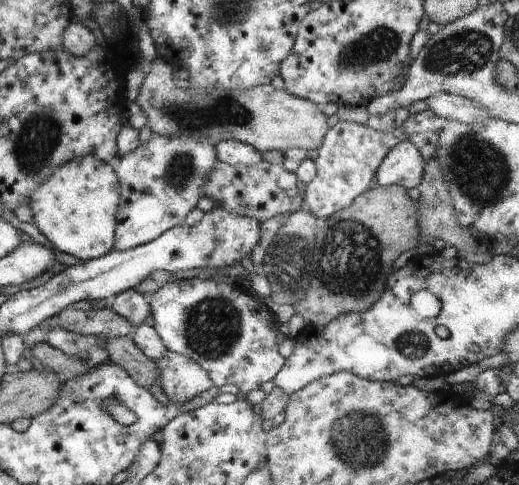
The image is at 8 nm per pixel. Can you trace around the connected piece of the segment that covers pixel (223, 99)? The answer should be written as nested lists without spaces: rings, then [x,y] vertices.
[[[159,55],[151,61],[152,69],[145,75],[135,102],[146,114],[147,125],[154,135],[183,140],[208,140],[212,145],[220,140],[236,140],[264,151],[305,149],[313,154],[330,129],[328,117],[318,106],[304,98],[290,95],[271,84],[244,91],[224,88],[178,88],[173,82],[174,66]]]

